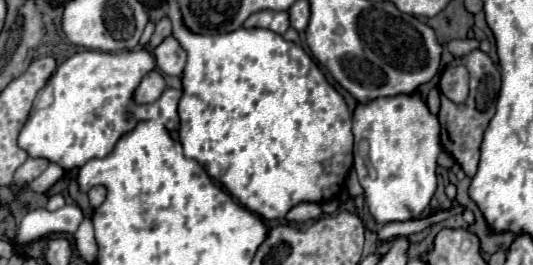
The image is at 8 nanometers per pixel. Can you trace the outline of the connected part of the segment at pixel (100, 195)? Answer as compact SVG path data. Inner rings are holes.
M92 187L88 191L88 199L90 199L90 207L98 209L104 203L104 199L106 199L106 189L104 187Z

